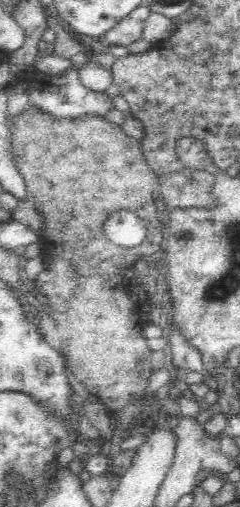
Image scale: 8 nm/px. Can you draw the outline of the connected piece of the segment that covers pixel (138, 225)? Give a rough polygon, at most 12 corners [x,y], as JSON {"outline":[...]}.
{"outline":[[134,210],[106,217],[106,237],[116,246],[142,249],[146,225]]}

